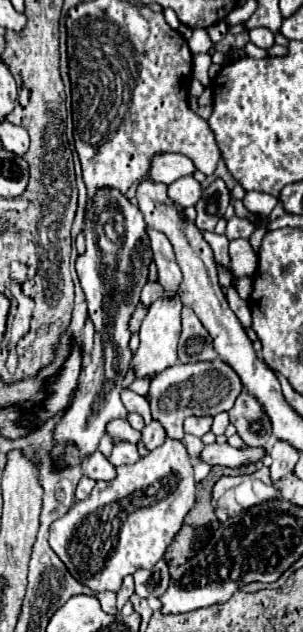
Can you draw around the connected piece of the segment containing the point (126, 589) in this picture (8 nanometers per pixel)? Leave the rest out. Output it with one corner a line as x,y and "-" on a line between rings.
128,575
128,577
124,577
124,585
122,585
122,589
118,591
118,603
116,603
116,607
122,609
124,603
126,603
132,595
134,595
134,579
132,579
132,575

